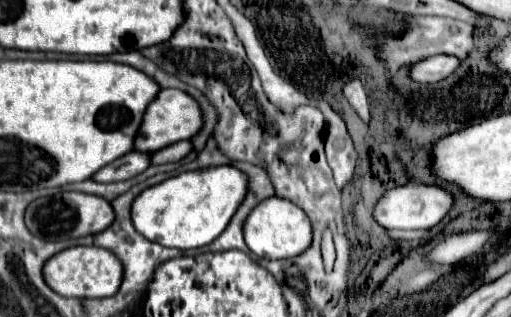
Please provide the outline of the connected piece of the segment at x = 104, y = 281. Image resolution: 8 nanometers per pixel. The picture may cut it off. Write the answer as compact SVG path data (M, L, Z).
M73 246L51 260L47 260L43 274L47 276L47 284L55 288L61 296L67 298L105 298L117 294L123 282L123 266L119 258L101 246Z

